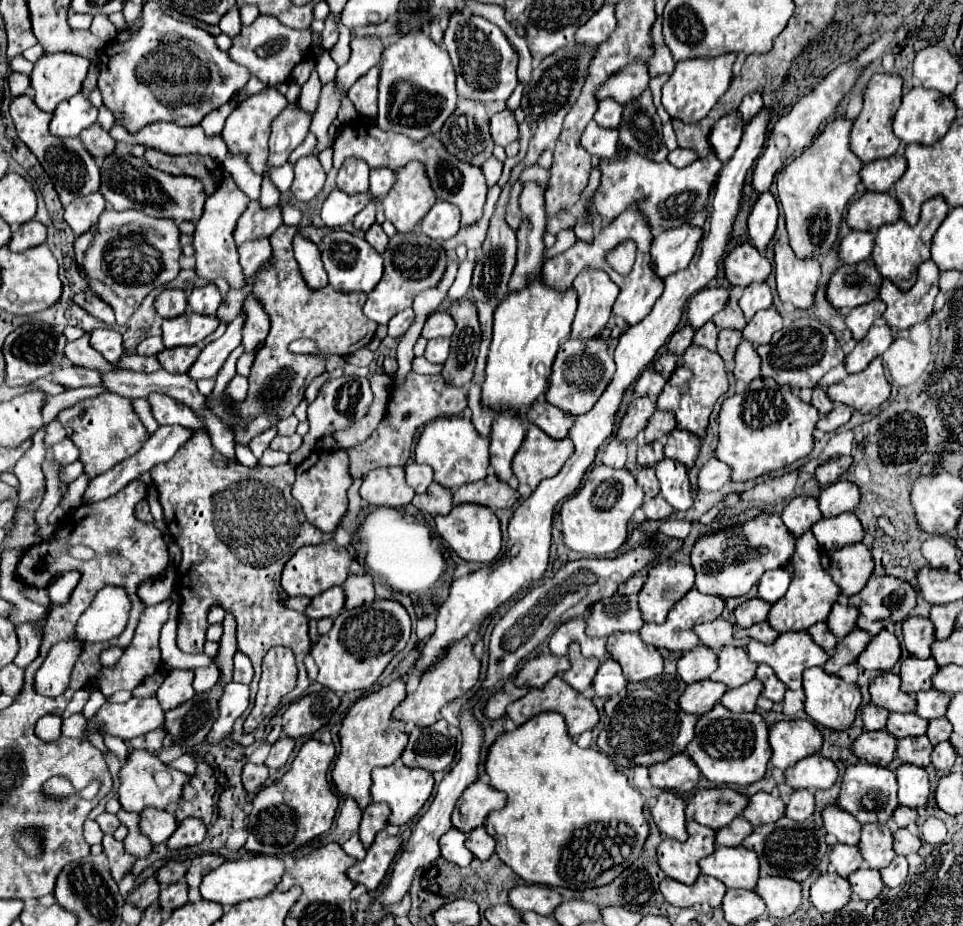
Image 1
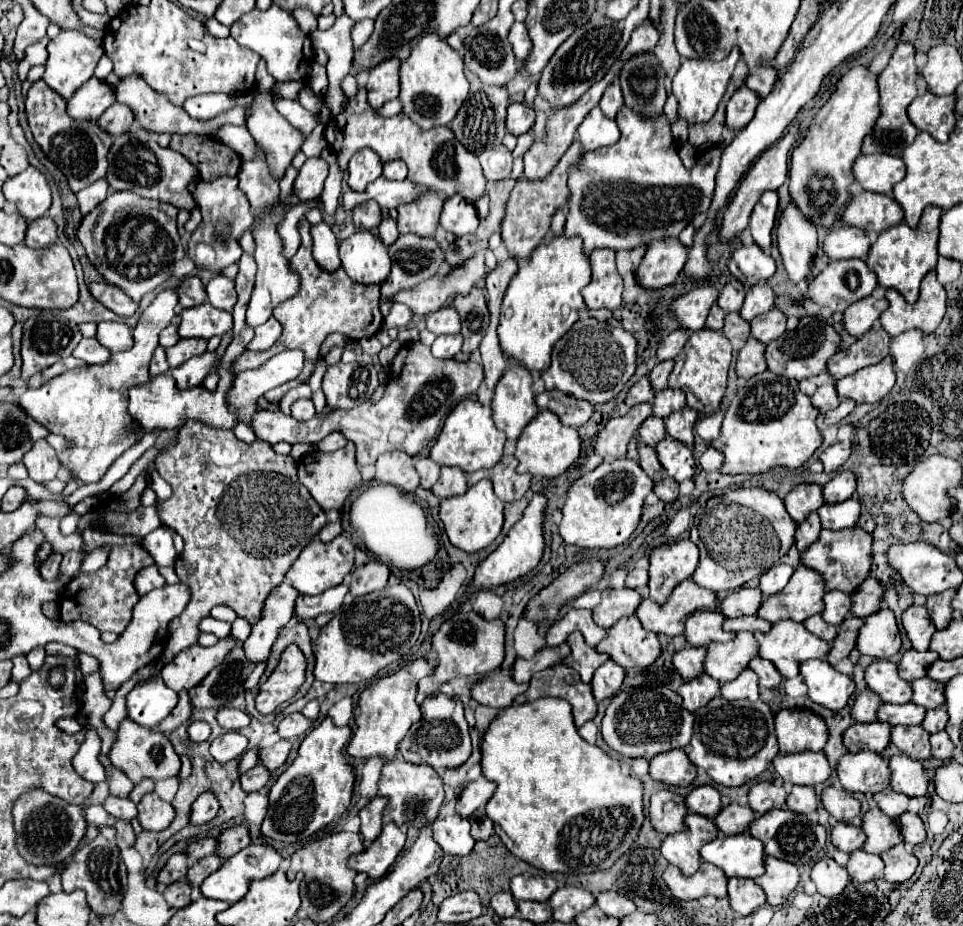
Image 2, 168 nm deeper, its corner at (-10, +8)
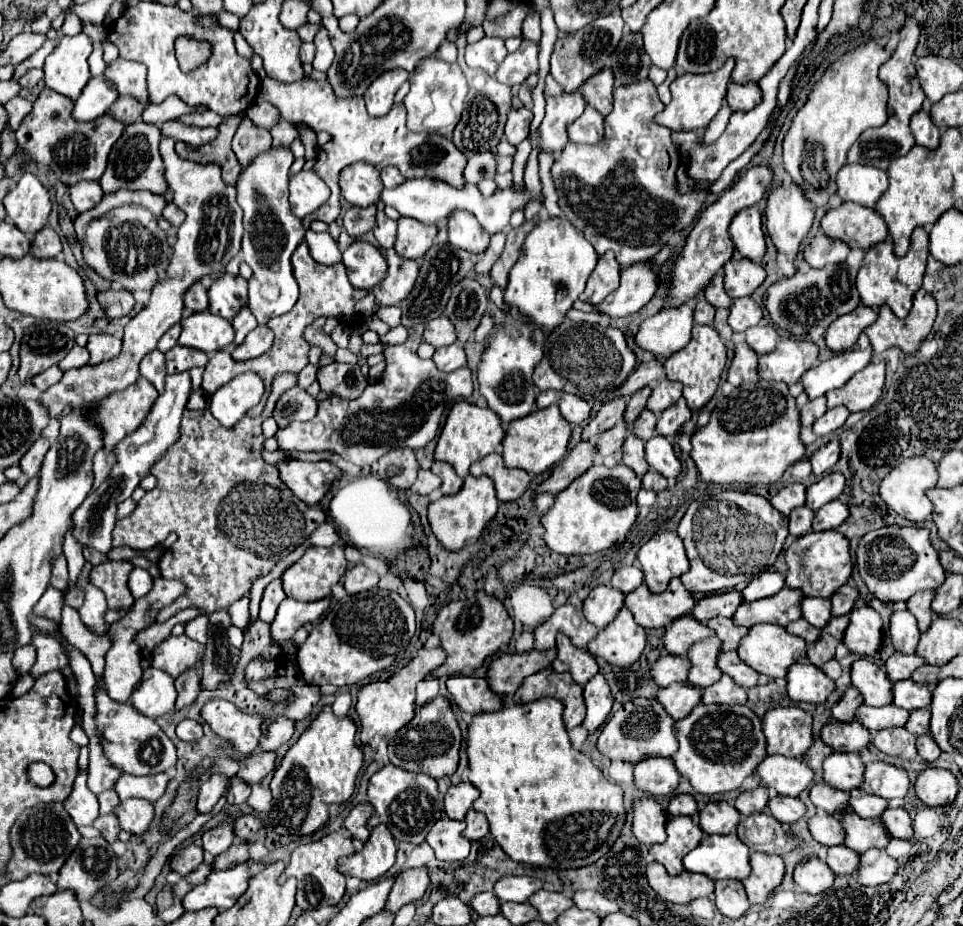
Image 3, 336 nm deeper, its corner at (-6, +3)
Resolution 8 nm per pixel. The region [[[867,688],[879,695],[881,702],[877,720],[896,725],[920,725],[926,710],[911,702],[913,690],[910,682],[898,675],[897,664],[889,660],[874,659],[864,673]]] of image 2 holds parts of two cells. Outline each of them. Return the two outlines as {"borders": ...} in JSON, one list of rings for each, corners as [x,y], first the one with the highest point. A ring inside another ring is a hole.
{"borders":[[[[874,659],[864,673],[867,688],[879,695],[881,702],[905,704],[911,702],[913,690],[910,682],[898,675],[897,664],[889,660]]],[[[914,702],[905,704],[880,703],[876,713],[877,720],[896,725],[920,725],[923,722],[926,710]]]]}

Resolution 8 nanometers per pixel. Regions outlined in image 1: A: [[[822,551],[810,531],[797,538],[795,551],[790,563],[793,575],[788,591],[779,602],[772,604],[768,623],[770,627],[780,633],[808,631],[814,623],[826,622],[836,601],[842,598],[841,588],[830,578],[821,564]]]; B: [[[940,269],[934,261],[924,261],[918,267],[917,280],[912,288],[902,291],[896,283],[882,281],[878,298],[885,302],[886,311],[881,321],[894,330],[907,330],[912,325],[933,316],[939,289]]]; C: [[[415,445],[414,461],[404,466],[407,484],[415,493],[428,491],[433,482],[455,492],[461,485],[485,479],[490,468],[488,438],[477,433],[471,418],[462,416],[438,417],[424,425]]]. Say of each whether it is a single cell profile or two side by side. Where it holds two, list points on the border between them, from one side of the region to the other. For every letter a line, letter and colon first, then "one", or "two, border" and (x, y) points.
A: one
B: one
C: two, border (413, 461), (427, 464), (432, 469), (434, 481)

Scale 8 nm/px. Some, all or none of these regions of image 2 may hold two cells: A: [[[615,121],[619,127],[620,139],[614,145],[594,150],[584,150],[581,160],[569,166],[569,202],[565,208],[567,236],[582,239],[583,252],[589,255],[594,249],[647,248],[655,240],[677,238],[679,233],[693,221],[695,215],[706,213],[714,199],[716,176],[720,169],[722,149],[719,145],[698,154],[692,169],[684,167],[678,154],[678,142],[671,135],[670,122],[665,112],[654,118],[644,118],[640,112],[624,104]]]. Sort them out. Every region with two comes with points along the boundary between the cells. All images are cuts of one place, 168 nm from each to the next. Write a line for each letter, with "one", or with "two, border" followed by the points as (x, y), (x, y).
A: one

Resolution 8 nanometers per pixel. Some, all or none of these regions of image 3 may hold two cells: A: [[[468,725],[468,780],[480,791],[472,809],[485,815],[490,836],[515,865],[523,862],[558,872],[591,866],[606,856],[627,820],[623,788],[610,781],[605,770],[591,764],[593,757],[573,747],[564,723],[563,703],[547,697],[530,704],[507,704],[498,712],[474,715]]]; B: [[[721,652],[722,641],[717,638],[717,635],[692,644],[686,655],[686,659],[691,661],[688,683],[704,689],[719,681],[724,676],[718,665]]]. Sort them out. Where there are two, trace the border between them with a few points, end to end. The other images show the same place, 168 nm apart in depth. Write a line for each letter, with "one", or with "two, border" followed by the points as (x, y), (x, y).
A: one
B: one

